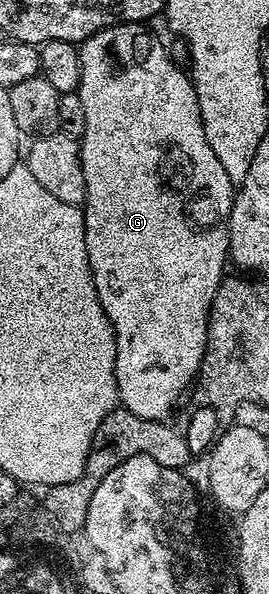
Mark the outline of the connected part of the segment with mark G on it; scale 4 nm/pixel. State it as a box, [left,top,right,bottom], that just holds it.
[79,23,235,421]

